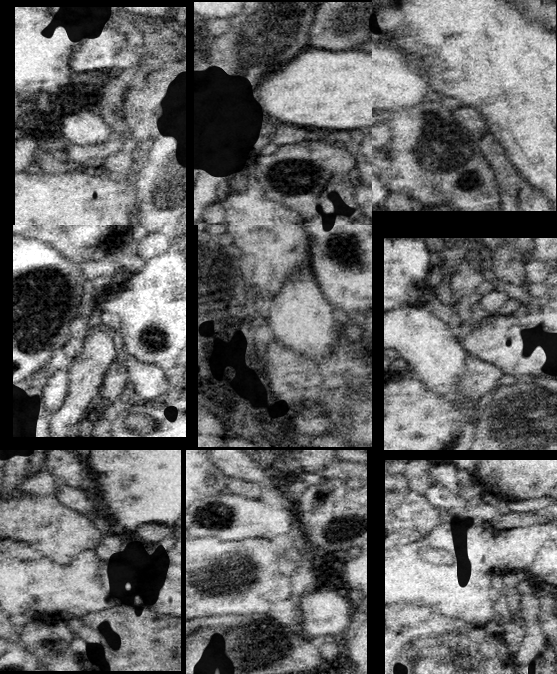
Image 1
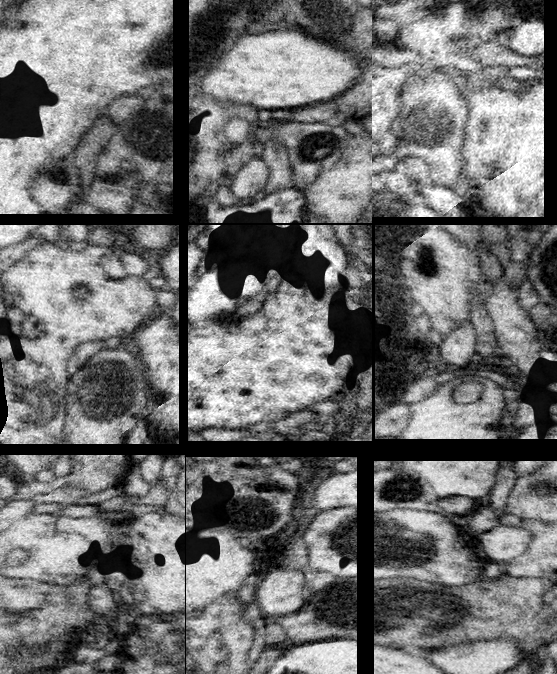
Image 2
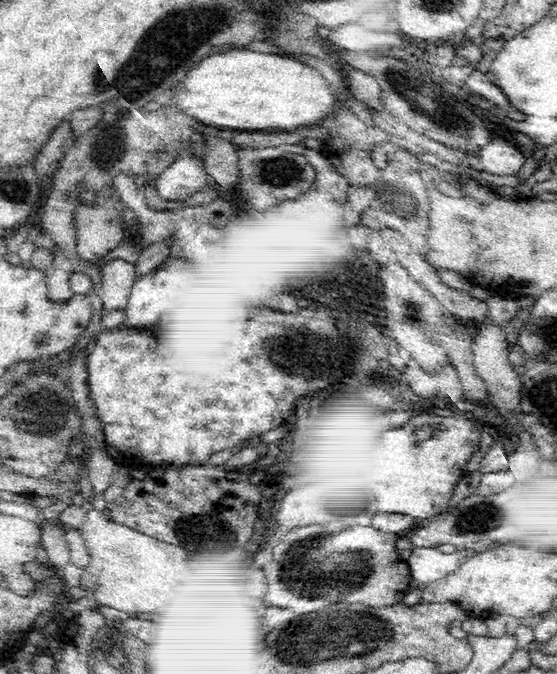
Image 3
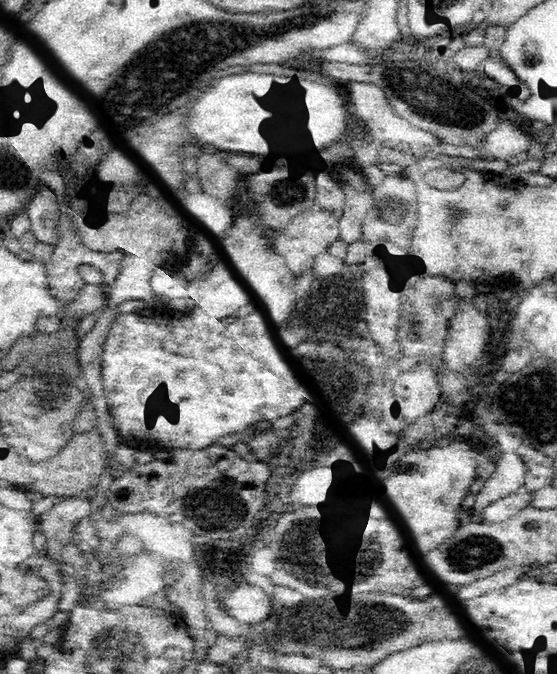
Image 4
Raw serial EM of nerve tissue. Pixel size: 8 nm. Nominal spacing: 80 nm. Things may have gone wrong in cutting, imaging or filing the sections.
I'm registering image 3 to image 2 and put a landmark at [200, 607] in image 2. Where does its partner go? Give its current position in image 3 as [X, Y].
[140, 607]

